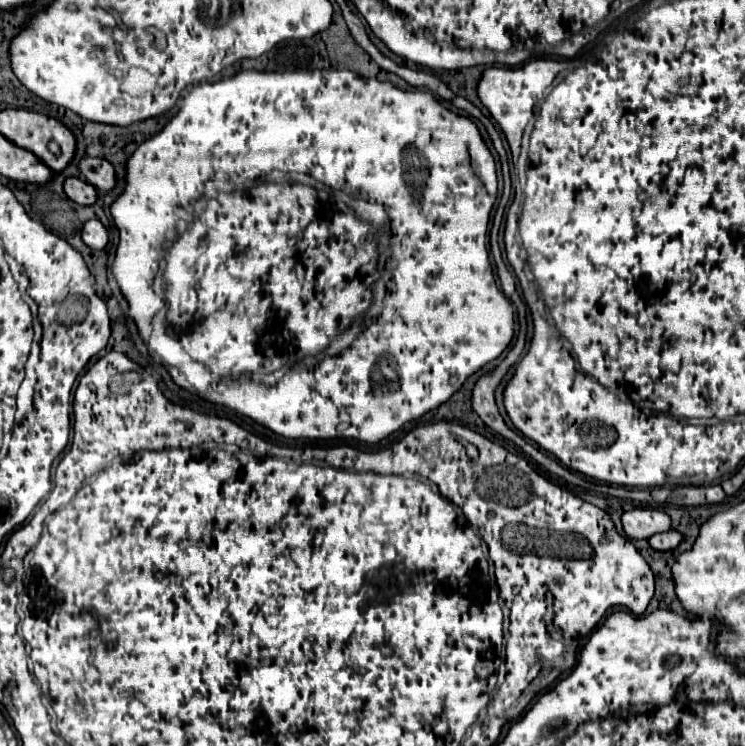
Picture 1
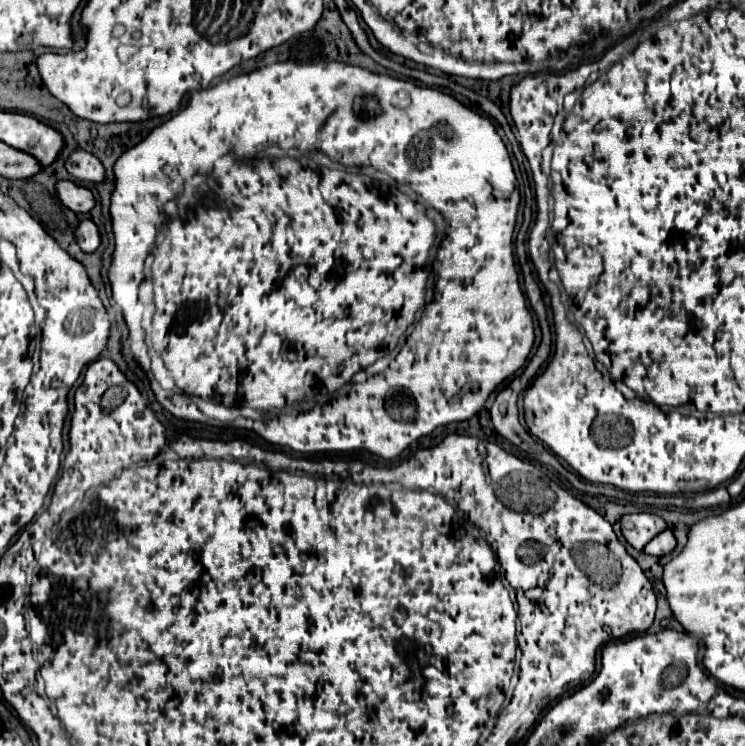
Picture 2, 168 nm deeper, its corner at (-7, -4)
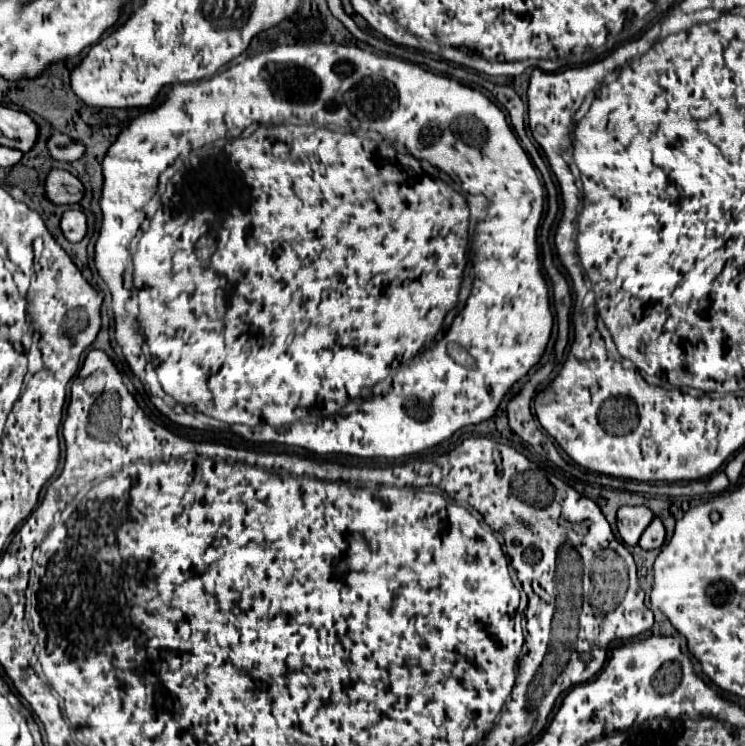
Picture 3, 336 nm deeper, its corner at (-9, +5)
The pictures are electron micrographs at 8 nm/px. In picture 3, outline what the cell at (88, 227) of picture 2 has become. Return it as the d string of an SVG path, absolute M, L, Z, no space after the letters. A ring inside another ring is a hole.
M68 209L60 219L60 227L70 243L78 243L86 235L86 217L78 209Z

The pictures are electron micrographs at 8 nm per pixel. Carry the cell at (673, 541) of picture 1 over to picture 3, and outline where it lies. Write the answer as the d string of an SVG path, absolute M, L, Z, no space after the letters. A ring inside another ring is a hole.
M654 517L652 523L650 523L650 525L646 527L646 531L642 533L638 545L640 545L642 549L658 549L658 547L662 547L662 543L664 543L664 535L666 535L666 531L664 531L662 521L660 521L658 517Z

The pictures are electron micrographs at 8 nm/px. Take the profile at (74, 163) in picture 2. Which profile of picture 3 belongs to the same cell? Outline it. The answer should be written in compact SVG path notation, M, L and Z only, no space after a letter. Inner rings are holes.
M52 133L50 139L46 141L46 147L48 147L50 155L58 161L76 161L84 153L82 143L74 141L68 135L62 135L62 133Z

